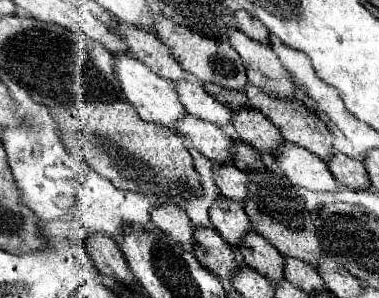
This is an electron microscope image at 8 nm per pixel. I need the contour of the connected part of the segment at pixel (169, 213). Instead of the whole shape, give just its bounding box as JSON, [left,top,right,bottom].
[151,204,193,248]

